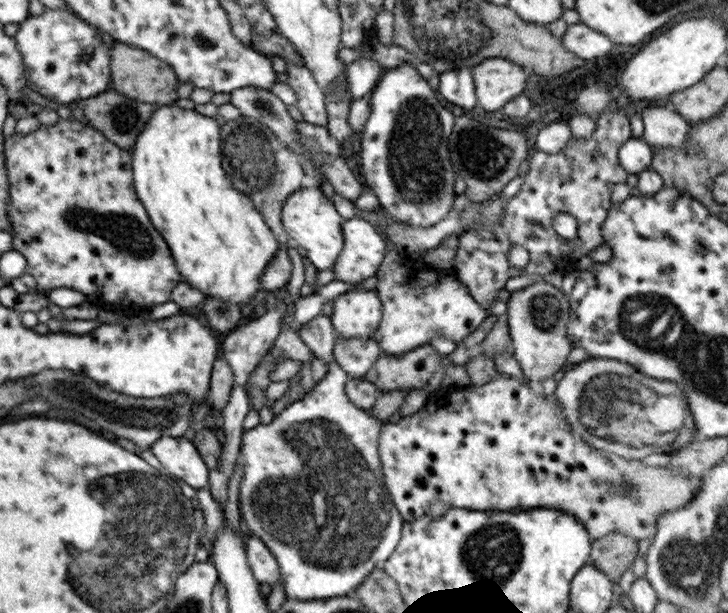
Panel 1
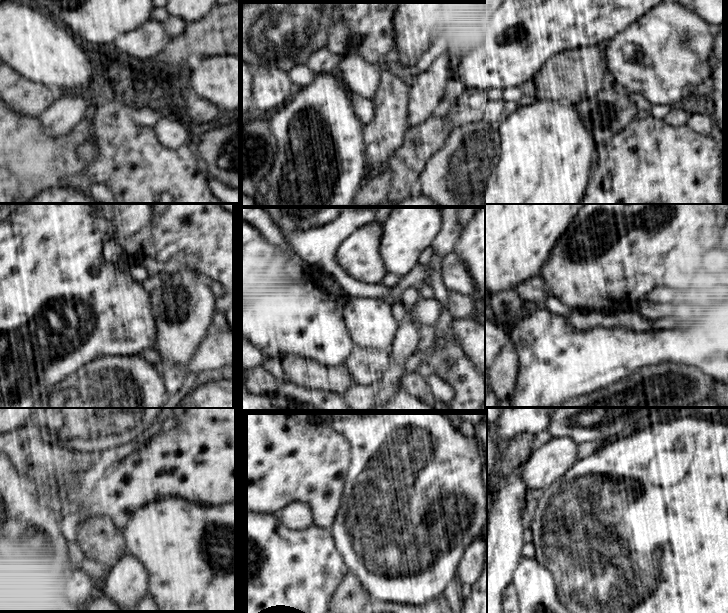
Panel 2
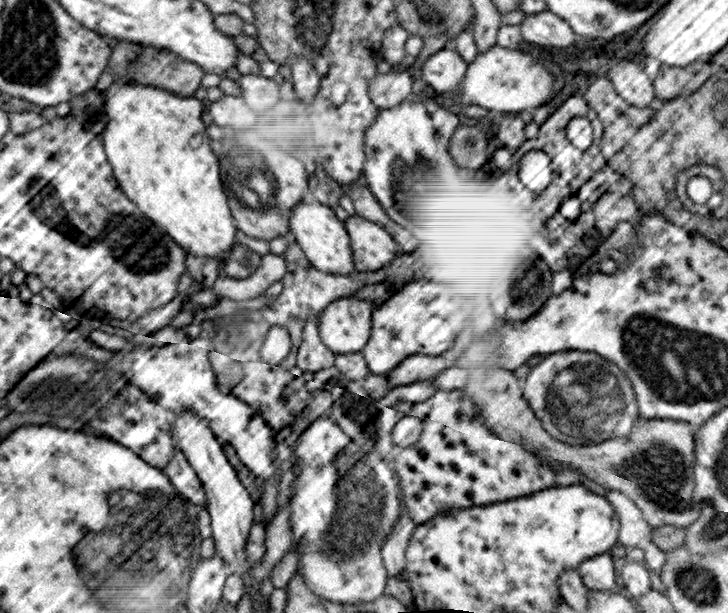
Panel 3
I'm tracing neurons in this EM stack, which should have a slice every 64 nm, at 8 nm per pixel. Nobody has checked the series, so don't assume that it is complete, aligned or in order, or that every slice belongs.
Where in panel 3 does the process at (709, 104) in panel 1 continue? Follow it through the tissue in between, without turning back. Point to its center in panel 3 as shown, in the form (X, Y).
(671, 83)

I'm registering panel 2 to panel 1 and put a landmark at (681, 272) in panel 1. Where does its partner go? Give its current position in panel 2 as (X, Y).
(35, 270)

